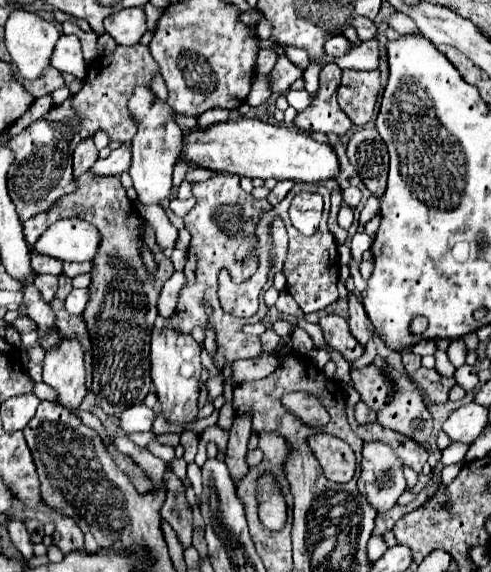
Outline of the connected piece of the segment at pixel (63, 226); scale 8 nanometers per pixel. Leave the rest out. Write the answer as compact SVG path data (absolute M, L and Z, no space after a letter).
M78 217L60 219L50 225L32 245L34 253L60 261L92 261L100 243L100 233L88 221Z

